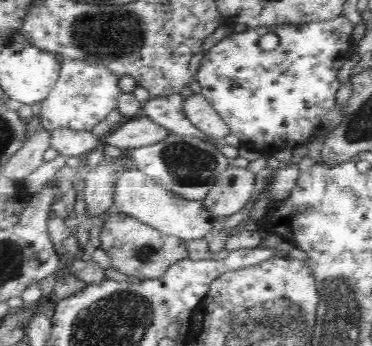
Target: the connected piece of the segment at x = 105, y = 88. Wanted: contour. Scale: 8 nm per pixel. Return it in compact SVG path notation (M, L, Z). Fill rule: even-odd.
M65 61L56 83L45 99L40 101L41 125L47 130L66 126L79 132L91 132L117 107L118 97L122 94L117 88L117 79L118 77L110 75L105 69L82 62Z

